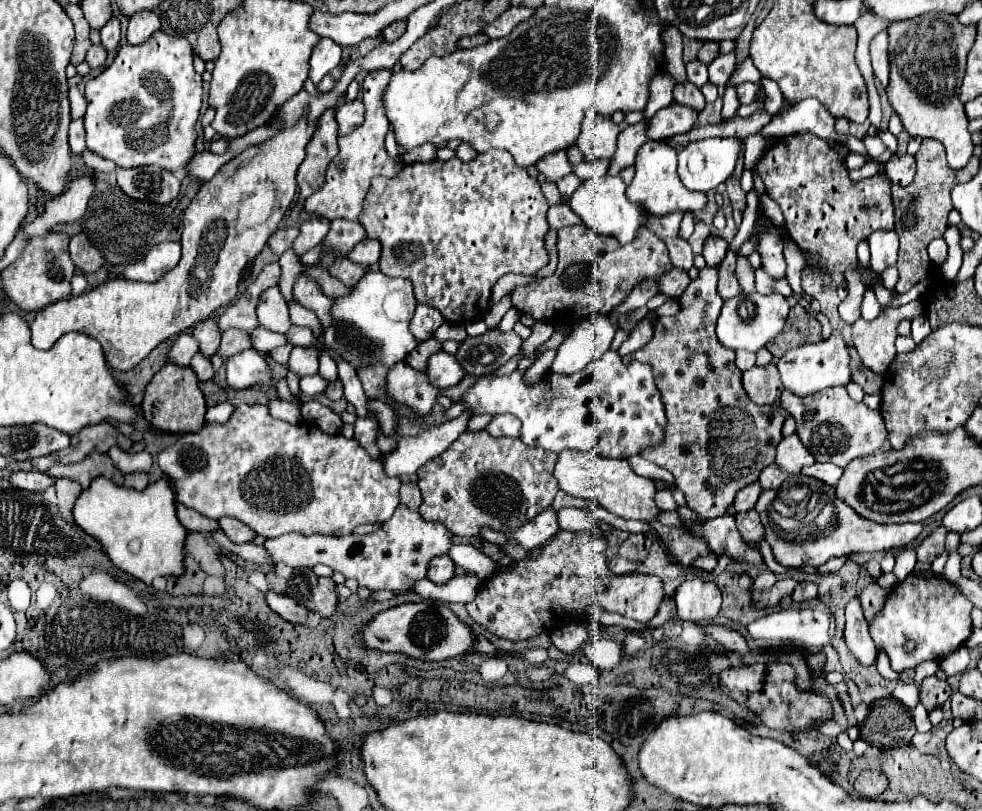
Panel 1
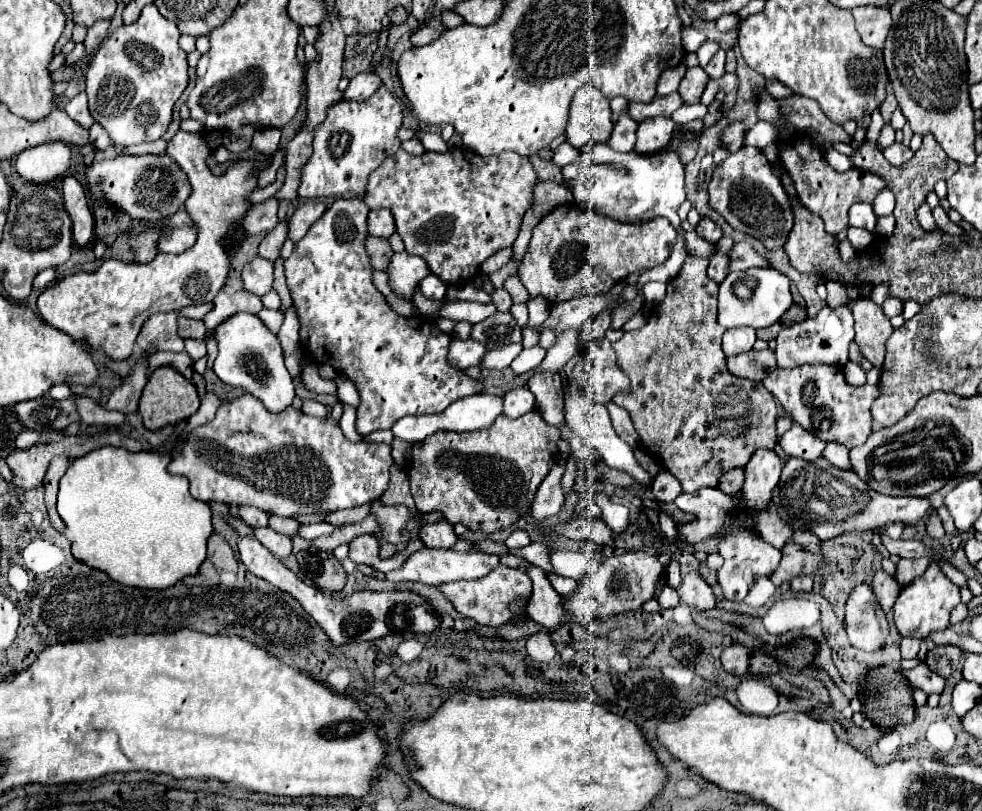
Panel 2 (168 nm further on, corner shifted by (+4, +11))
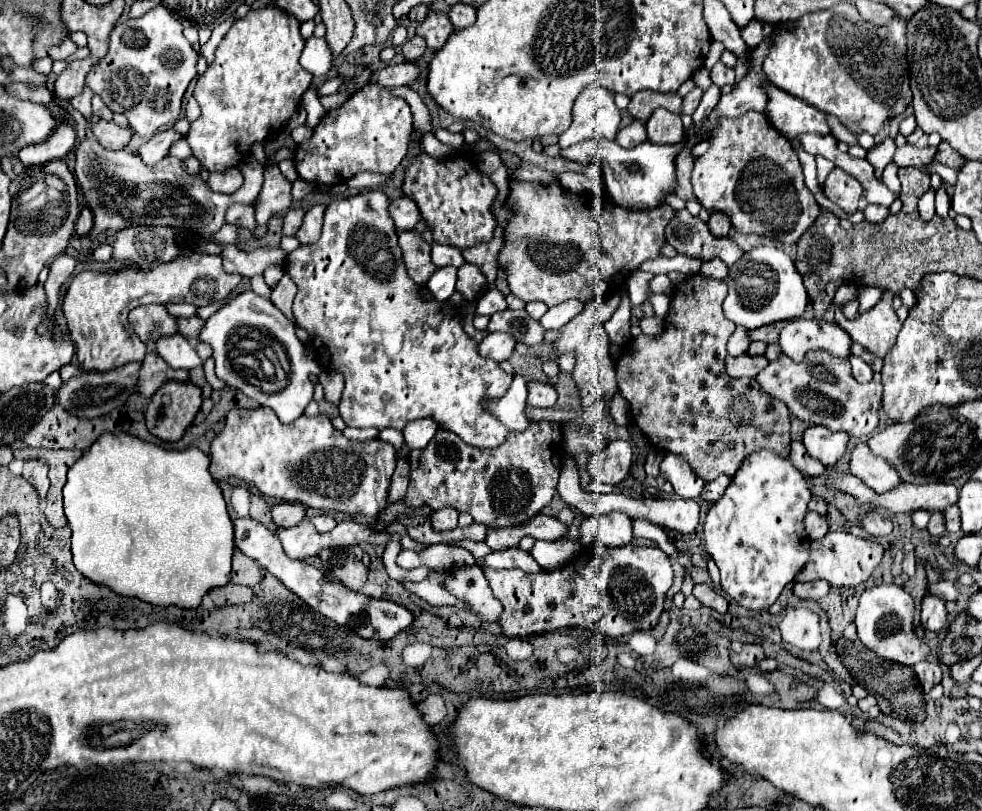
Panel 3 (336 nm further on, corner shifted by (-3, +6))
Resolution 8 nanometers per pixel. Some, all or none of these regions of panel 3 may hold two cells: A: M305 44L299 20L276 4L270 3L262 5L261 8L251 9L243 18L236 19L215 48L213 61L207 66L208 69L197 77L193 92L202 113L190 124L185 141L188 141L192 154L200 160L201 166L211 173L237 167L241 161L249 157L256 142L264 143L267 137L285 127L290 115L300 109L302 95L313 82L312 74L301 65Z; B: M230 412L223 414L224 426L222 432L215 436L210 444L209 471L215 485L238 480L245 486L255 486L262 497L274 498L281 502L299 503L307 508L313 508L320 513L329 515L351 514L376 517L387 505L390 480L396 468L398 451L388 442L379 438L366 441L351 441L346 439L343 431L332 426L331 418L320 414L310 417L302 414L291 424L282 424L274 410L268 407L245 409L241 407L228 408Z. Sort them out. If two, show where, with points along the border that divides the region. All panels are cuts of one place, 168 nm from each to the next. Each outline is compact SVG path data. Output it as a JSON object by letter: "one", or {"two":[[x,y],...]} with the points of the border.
{"A":"one","B":"one"}

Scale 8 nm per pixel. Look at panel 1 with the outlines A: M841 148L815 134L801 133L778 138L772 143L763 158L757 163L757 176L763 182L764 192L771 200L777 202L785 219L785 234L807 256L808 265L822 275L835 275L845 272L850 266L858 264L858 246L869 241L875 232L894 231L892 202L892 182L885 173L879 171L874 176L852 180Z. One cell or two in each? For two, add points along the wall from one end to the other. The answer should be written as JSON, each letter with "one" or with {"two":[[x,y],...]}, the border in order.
{"A":"one"}

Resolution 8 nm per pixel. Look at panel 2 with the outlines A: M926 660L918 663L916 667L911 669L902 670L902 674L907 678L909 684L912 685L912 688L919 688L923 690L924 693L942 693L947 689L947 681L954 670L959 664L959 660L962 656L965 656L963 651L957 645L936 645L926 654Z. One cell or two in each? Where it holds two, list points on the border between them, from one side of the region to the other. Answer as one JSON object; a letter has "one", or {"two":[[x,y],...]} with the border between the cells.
{"A":{"two":[[926,660],[926,664],[934,672],[947,678]]}}

